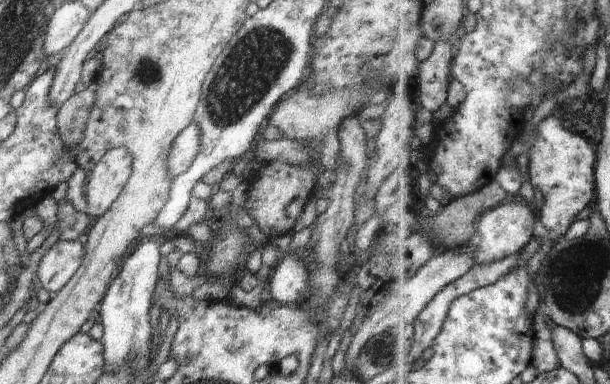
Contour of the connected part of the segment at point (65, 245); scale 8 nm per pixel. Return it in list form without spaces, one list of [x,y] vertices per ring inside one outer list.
[[[59,240],[39,262],[36,274],[40,279],[40,284],[48,292],[57,294],[81,267],[84,255],[82,240]]]

